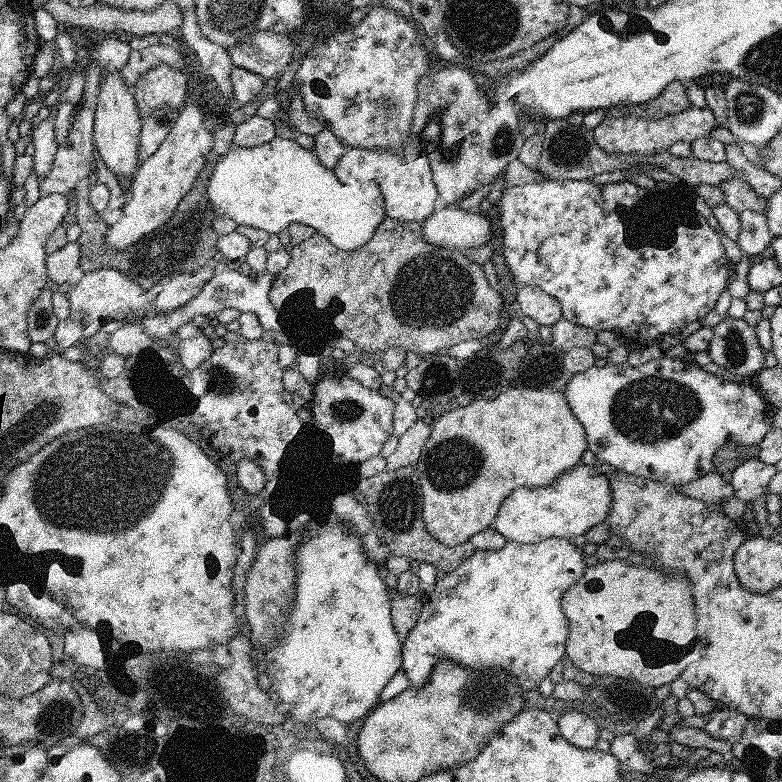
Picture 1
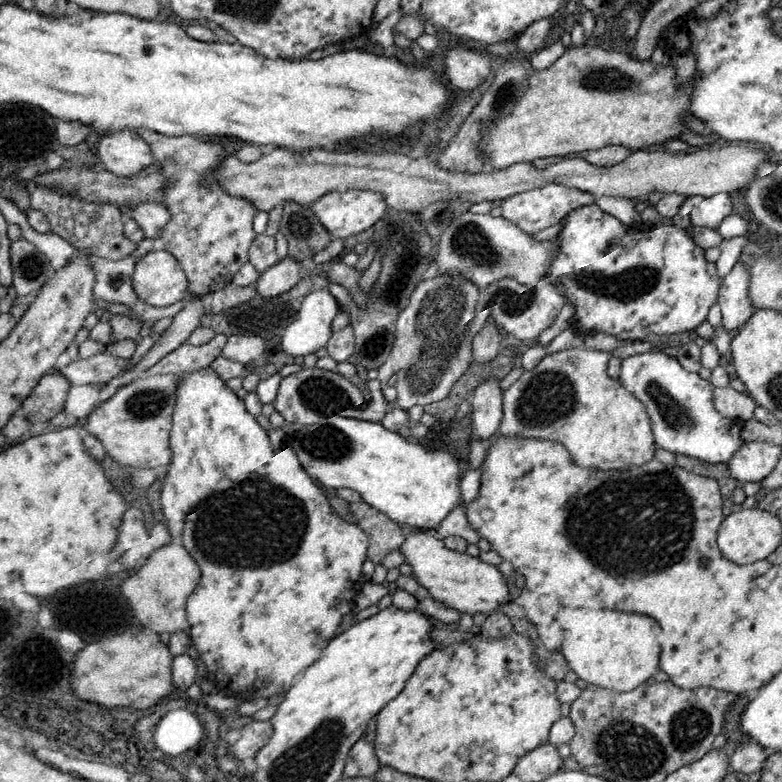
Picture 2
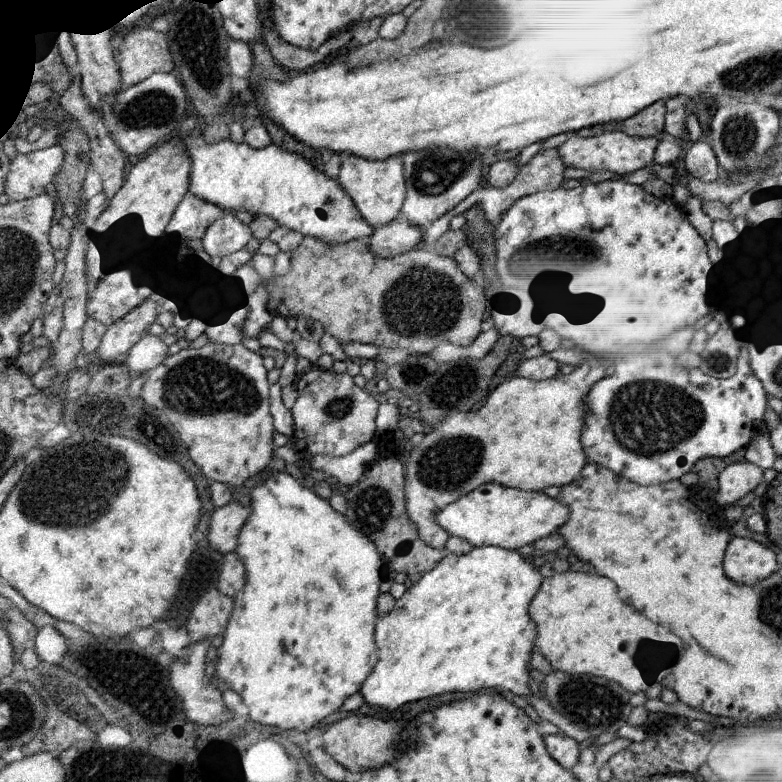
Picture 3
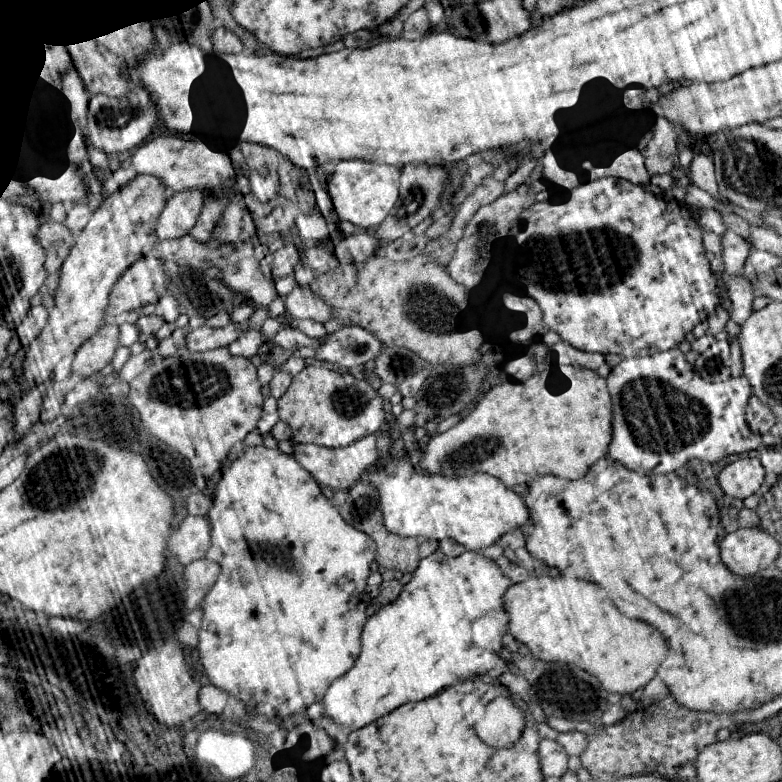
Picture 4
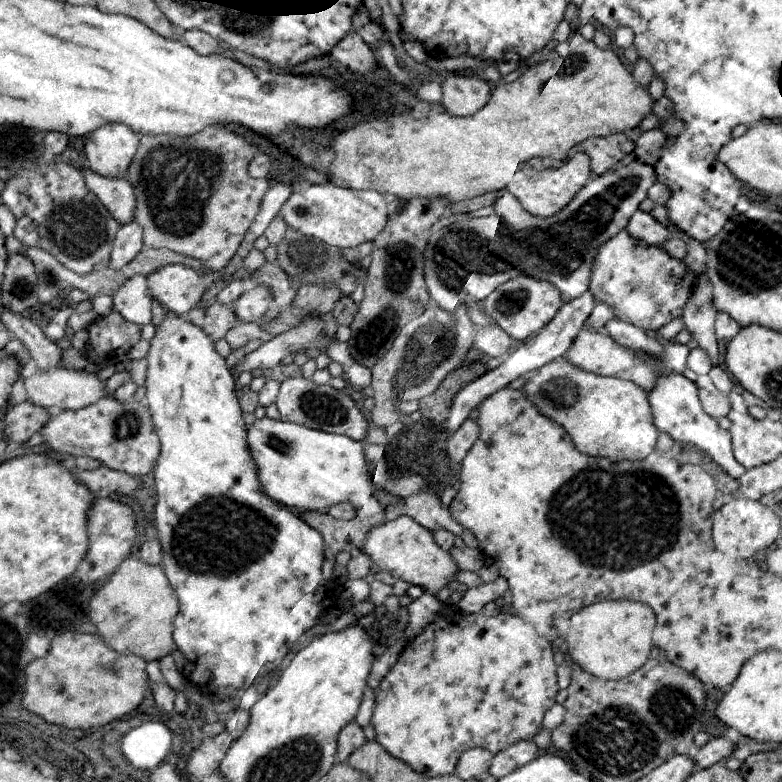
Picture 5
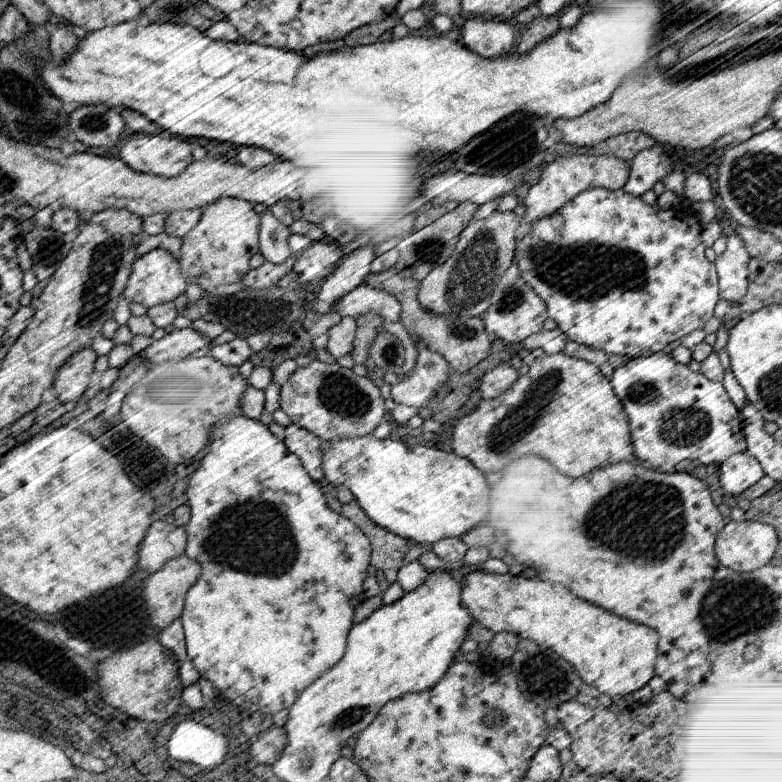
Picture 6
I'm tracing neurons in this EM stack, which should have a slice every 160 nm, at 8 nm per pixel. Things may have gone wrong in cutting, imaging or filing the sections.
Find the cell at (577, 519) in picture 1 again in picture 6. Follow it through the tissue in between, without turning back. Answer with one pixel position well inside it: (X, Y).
(424, 494)

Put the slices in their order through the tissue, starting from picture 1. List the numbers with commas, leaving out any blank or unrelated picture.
1, 3, 4, 6, 2, 5

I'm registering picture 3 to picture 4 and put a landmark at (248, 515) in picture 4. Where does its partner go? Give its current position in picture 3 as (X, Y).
(248, 515)

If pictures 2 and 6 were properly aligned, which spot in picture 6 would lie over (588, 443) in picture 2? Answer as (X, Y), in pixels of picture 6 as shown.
(580, 448)

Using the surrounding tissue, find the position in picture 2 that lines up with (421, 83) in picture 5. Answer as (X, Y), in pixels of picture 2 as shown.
(419, 76)

